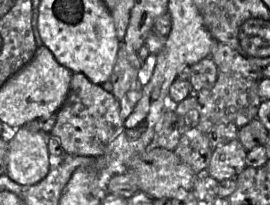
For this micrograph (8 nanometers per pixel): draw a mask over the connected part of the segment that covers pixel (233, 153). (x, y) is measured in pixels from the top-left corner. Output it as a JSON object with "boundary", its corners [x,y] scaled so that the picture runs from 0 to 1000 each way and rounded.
{"boundary":[[[881,678],[789,727],[767,849],[807,888],[874,868],[911,810],[915,732]]]}

